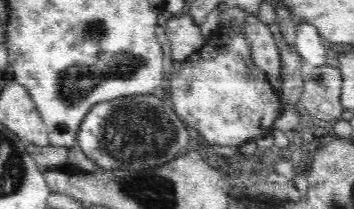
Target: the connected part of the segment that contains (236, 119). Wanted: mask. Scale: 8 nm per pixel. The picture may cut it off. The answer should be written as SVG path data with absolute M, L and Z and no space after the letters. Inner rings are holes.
M226 27L218 28L210 35L208 42L204 43L203 47L199 49L198 52L192 53L187 61L183 63L183 71L179 74L174 72L174 78L170 81L170 87L168 91L172 97L172 107L175 110L175 113L179 116L179 119L189 127L192 127L201 135L202 139L210 146L221 145L227 147L235 147L240 146L242 143L254 141L257 138L267 136L272 133L273 130L273 122L279 119L279 113L281 108L283 107L283 103L279 96L279 93L270 85L268 80L266 79L266 74L262 69L259 69L258 65L255 65L253 61L251 50L249 44L247 43L245 34L242 32L240 27L235 27L235 29L227 29Z

